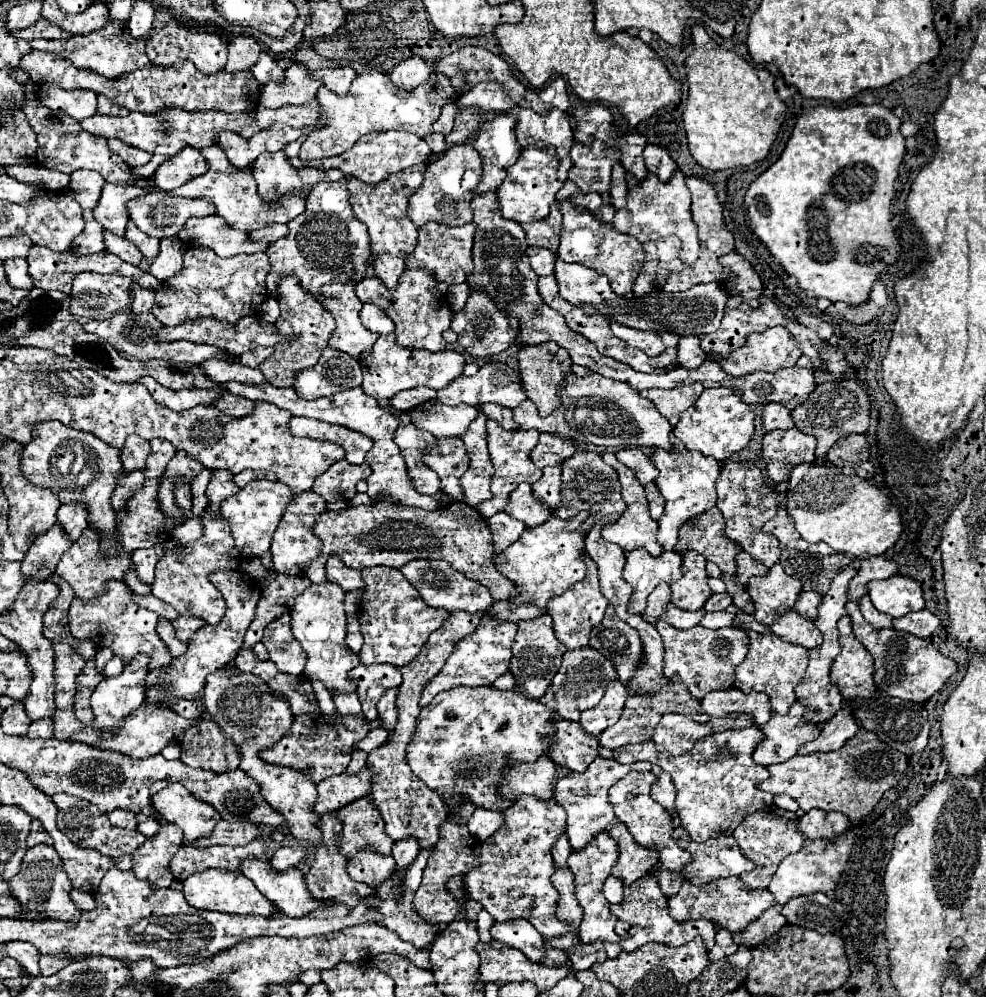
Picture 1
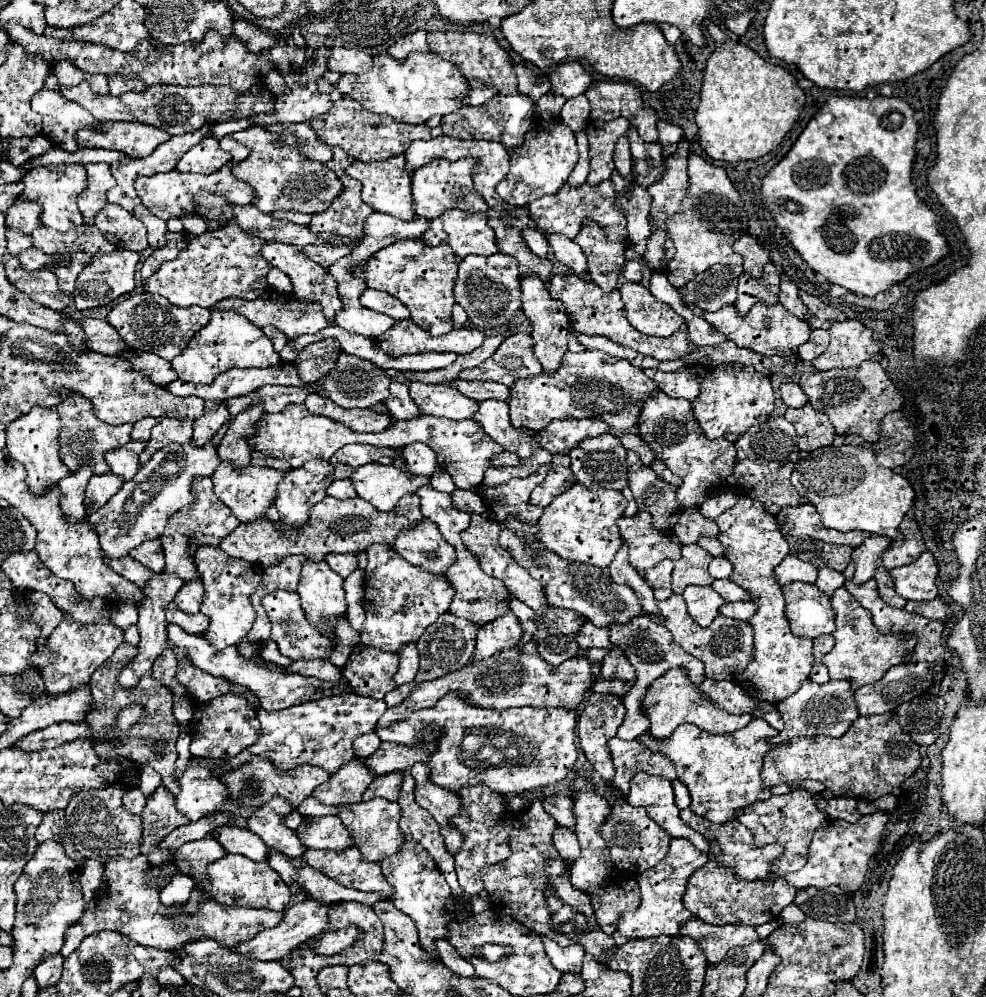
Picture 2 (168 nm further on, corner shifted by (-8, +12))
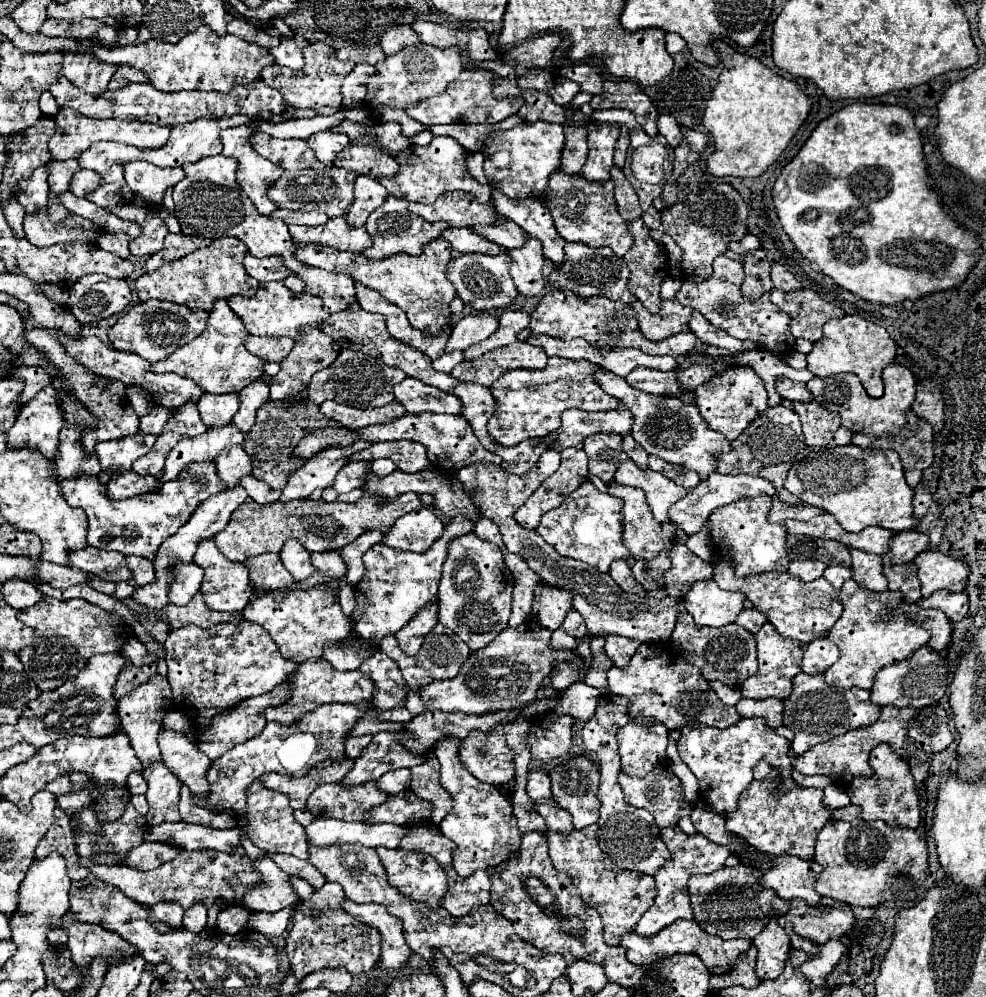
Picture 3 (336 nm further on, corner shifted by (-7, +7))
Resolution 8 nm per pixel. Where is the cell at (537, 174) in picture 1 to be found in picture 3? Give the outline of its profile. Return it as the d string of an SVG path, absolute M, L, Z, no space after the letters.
M547 121L515 125L507 131L493 131L483 143L485 155L485 175L497 183L497 187L511 199L539 197L547 183L549 175L561 165L561 151L565 145L563 127Z

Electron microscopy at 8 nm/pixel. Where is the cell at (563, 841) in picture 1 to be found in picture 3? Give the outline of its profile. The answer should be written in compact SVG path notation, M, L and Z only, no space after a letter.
M533 769L527 773L527 795L533 801L543 801L543 799L551 799L551 779L545 771L541 769Z

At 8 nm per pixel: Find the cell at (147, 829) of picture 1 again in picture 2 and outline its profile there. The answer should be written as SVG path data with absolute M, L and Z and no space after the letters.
M144 766L144 768L142 768L142 774L140 774L140 786L138 786L138 788L142 790L142 794L144 794L146 798L150 798L158 786L162 786L160 774L154 772L150 766Z

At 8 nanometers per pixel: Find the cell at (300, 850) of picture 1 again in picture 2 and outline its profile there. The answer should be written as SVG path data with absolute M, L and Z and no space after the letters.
M322 816L322 818L304 818L300 824L304 828L298 830L298 838L306 848L314 850L344 850L352 846L352 838L348 830L340 822L338 816Z

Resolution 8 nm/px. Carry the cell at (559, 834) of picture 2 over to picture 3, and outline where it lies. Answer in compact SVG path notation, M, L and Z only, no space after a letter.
M549 799L549 803L535 803L537 813L545 819L547 827L553 831L561 831L561 833L569 833L573 829L571 825L571 815L561 809L559 803L555 803L553 799Z

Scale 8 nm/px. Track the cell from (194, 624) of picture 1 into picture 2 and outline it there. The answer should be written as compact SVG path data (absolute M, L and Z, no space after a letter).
M188 582L176 594L174 604L180 610L184 610L186 614L198 614L202 598L204 598L204 586L202 586L202 582Z

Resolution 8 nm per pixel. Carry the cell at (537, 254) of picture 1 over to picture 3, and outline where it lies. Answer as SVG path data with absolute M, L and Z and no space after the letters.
M507 221L507 223L501 223L501 225L473 225L471 227L473 231L477 231L479 235L483 235L485 239L497 243L497 245L503 245L507 249L515 249L515 247L521 247L525 243L525 231L513 223L513 221Z

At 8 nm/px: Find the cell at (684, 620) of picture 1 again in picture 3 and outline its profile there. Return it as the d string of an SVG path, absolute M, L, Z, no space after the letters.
M711 579L711 581L697 581L693 583L693 587L689 589L689 593L685 595L685 609L687 613L695 619L695 625L697 627L723 627L723 625L729 625L729 623L735 623L737 615L745 609L745 593L739 593L739 591L725 591L721 587L717 587L717 583Z

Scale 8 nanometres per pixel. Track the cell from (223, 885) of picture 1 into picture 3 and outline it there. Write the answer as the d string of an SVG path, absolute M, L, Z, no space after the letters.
M269 857L255 861L257 871L263 875L263 883L249 889L243 897L243 907L249 911L275 913L297 903L297 895L289 883L289 875L281 871Z

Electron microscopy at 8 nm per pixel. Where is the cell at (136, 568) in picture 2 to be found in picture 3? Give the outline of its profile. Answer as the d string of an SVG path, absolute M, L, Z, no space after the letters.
M83 547L81 551L73 551L69 555L69 565L107 581L131 581L125 555L117 551L97 551L97 547Z

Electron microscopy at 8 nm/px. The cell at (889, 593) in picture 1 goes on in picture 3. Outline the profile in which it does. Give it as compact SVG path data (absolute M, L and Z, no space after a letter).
M937 549L923 551L915 557L915 565L919 567L919 581L923 597L929 597L939 589L963 591L969 577L969 567L965 561L949 557Z

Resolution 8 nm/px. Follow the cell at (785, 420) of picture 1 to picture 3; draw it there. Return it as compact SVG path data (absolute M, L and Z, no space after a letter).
M779 377L777 383L775 383L775 389L777 393L783 397L783 399L791 399L791 401L809 401L813 399L811 391L807 389L805 383L797 383L797 381L791 381L787 377Z

